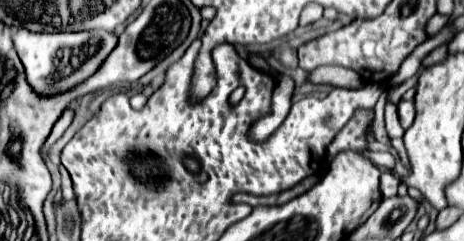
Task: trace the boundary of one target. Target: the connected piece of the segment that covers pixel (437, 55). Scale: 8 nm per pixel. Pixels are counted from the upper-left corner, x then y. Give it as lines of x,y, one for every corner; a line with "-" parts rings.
446,45
436,47
432,53
428,53
428,57
422,59
422,67
428,67
428,65
436,65
436,63
440,63
440,61
446,57
446,53
448,53
448,47
446,47

